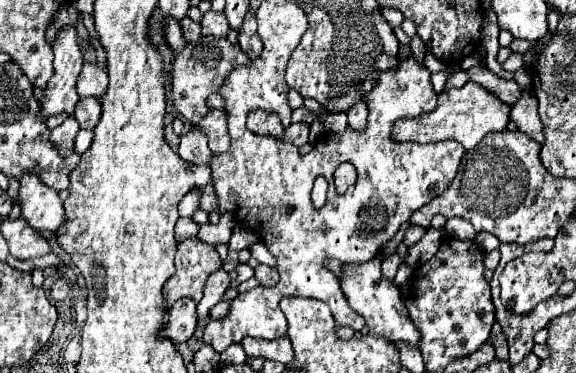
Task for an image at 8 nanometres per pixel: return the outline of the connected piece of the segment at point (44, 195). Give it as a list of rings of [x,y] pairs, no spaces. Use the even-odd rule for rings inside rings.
[[[25,174],[21,180],[21,212],[29,226],[39,232],[55,232],[63,220],[63,202],[53,188],[47,188],[37,176]]]

